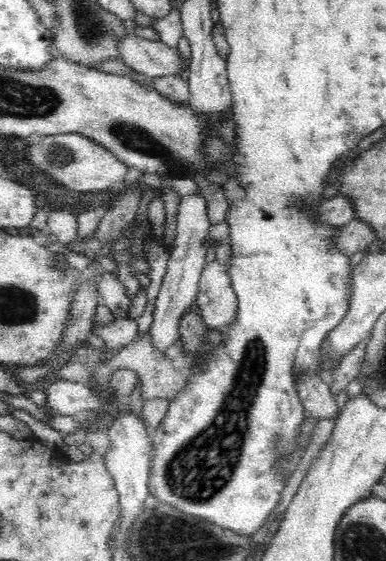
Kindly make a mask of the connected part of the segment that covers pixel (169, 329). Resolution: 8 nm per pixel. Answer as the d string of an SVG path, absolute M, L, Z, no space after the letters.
M200 190L193 195L181 197L179 212L177 212L177 237L174 241L174 249L170 253L167 266L167 273L156 298L153 322L151 323L151 336L155 348L162 353L162 360L165 359L165 351L171 346L177 346L179 342L179 322L185 313L195 302L198 295L196 278L202 275L207 257L207 242L209 229L212 222L208 219L208 210L205 198Z

